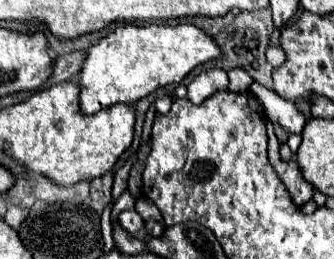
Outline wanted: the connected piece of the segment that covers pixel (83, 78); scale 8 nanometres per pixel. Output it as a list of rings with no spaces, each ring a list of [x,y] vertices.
[[[121,25],[85,53],[77,79],[81,113],[89,115],[117,103],[139,101],[159,87],[179,83],[193,67],[217,57],[221,51],[215,41],[195,25]]]

